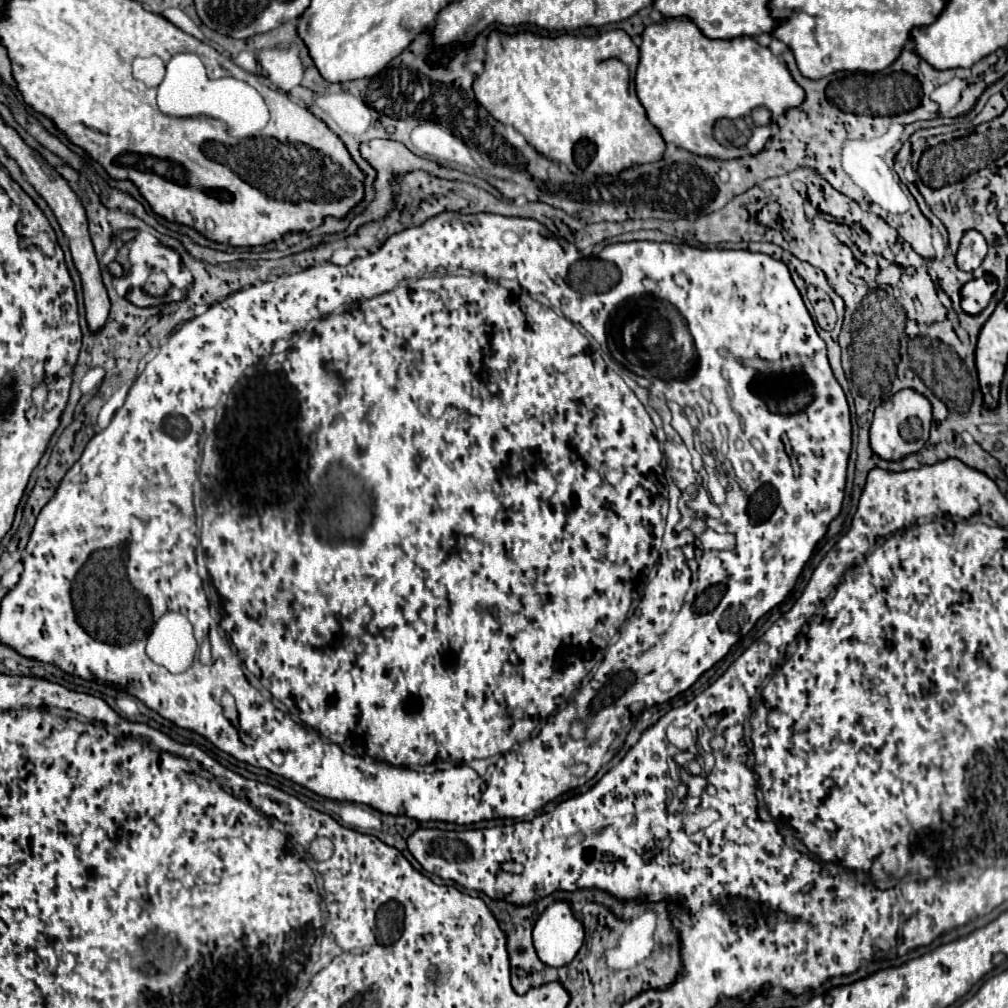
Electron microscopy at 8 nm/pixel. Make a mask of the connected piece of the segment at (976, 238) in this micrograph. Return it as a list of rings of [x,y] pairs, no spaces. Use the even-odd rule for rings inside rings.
[[[967,231],[957,251],[957,267],[961,271],[975,271],[987,255],[987,243],[979,231]]]

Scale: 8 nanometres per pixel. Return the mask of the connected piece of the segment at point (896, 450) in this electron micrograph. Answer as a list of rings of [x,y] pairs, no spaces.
[[[903,389],[875,409],[875,417],[873,417],[871,431],[869,431],[871,449],[881,459],[901,461],[907,455],[917,453],[927,443],[929,427],[931,427],[931,403],[917,391]]]

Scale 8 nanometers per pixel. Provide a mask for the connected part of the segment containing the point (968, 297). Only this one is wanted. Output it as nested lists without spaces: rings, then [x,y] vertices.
[[[983,275],[981,279],[973,279],[965,283],[961,289],[963,311],[969,315],[981,313],[987,307],[989,299],[993,297],[995,289],[997,289],[997,279],[993,275]]]

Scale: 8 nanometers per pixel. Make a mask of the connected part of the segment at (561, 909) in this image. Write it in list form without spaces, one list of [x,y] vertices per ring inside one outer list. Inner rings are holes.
[[[569,901],[551,903],[535,923],[533,943],[539,959],[549,967],[569,965],[583,945],[585,929]]]

